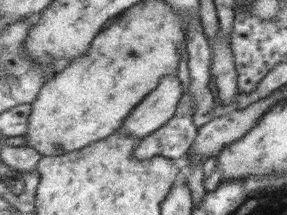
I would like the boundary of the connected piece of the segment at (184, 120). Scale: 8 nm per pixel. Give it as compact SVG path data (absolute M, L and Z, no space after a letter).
M182 93L174 117L158 131L140 141L135 156L139 160L150 159L159 155L178 159L184 153L188 153L194 136L197 134L197 127L191 120L192 114L192 98L187 93Z

